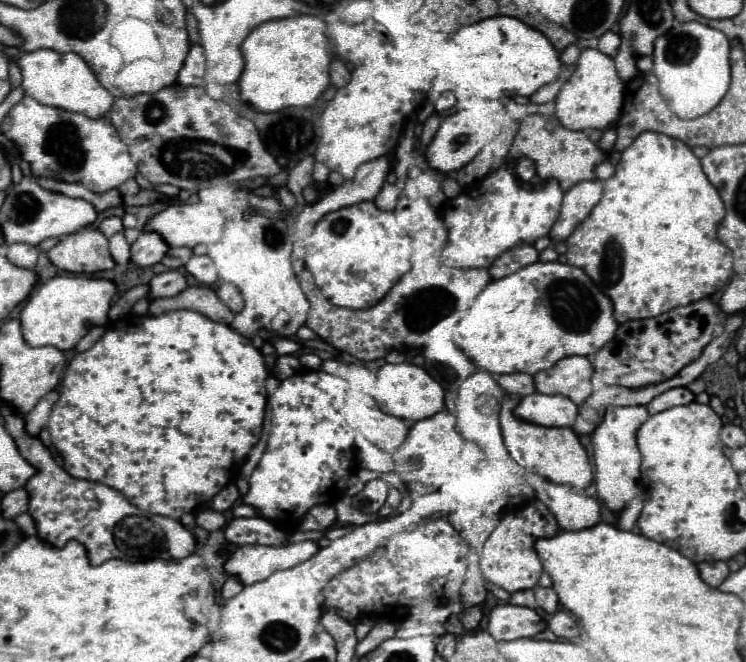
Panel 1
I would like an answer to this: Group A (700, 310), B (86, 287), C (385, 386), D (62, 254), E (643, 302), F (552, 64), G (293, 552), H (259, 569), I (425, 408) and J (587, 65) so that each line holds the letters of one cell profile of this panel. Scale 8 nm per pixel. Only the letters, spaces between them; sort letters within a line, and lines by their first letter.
A
B
C I
D
E
F
G H
J

